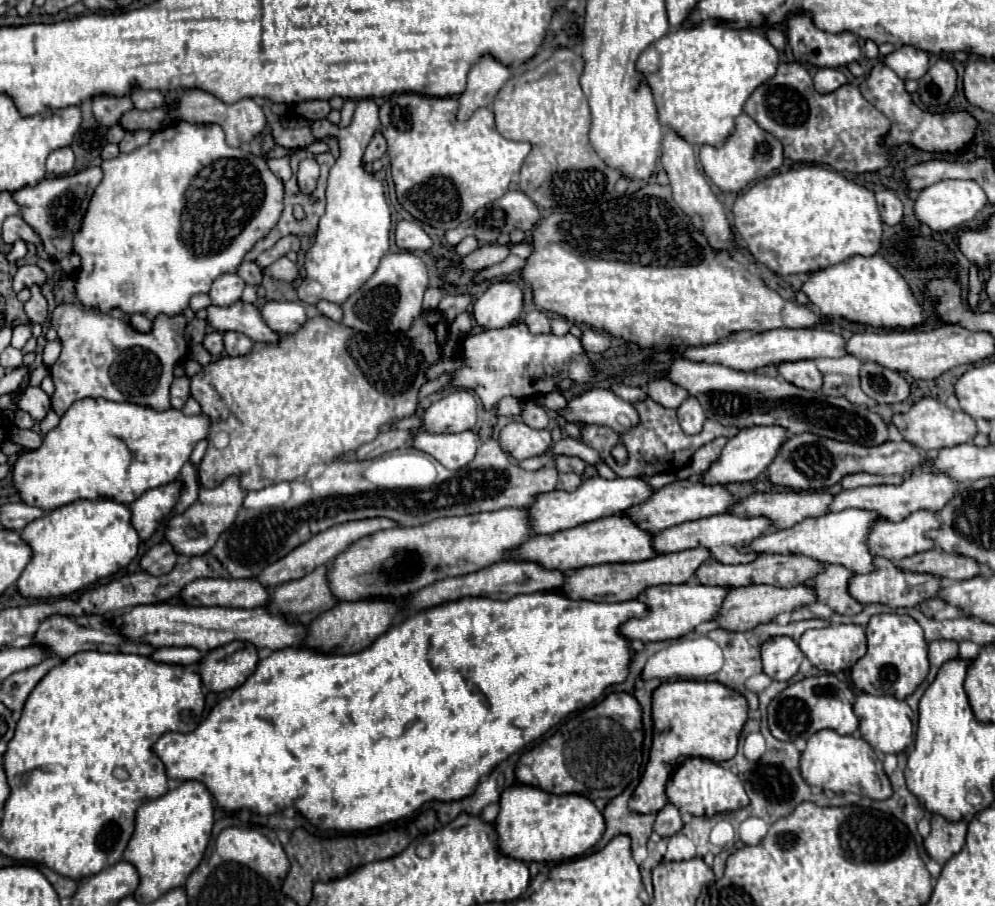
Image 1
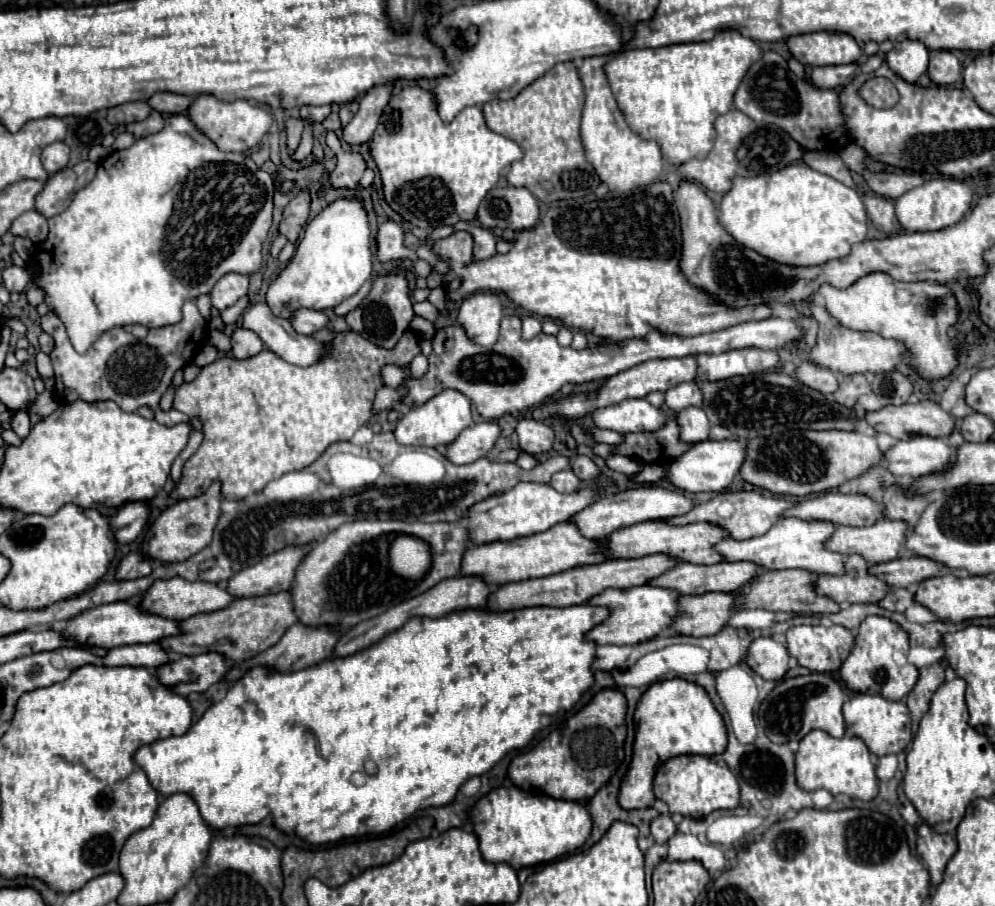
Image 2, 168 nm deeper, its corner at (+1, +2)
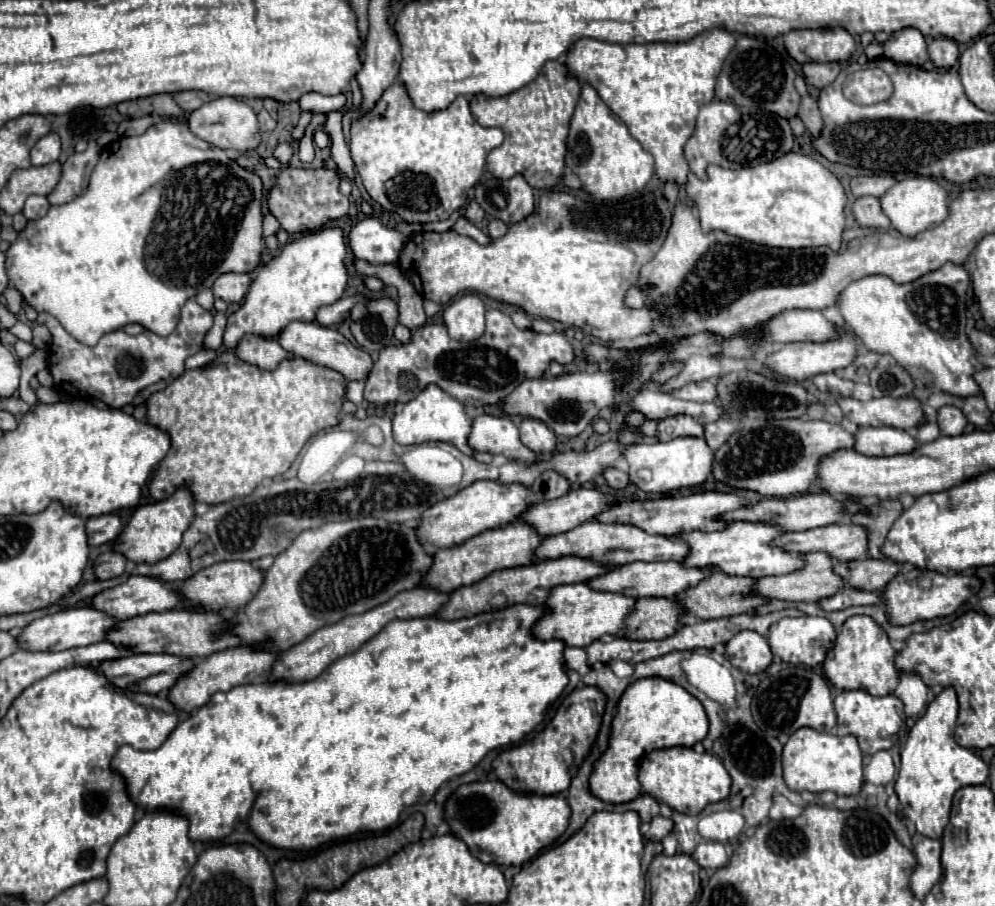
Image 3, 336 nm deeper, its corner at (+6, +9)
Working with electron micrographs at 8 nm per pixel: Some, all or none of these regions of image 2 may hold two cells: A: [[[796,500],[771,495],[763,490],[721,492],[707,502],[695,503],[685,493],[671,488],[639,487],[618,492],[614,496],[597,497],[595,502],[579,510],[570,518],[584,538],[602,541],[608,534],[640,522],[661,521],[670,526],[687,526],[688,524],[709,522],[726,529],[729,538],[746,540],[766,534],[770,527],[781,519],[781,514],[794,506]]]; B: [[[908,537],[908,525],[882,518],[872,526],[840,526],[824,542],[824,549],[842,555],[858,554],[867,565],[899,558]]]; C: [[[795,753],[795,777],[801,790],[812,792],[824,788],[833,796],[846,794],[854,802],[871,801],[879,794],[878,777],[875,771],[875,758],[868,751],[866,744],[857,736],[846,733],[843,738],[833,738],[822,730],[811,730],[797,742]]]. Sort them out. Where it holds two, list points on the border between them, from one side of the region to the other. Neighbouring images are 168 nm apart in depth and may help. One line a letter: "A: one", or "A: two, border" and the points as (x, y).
A: two, border (695, 505), (684, 513), (664, 517), (660, 520)
B: one
C: one

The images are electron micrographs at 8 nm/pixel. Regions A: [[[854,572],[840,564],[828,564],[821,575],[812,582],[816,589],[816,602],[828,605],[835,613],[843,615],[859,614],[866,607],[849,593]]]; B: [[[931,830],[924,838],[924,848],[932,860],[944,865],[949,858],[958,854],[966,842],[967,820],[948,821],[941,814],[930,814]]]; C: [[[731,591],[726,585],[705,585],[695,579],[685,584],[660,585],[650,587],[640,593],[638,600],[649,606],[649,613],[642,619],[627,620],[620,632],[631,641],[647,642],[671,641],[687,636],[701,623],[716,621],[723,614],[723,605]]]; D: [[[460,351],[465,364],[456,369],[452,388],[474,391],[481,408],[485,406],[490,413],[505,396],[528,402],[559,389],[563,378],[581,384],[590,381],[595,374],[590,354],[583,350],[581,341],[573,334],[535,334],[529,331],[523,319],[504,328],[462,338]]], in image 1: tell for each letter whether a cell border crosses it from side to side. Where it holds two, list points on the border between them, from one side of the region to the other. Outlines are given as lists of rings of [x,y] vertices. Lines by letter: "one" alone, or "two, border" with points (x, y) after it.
A: one
B: one
C: one
D: one

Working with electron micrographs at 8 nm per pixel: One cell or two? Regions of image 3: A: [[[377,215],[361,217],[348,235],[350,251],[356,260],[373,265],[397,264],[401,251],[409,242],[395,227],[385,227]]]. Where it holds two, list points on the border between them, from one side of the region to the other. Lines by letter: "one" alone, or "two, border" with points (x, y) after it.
A: one

